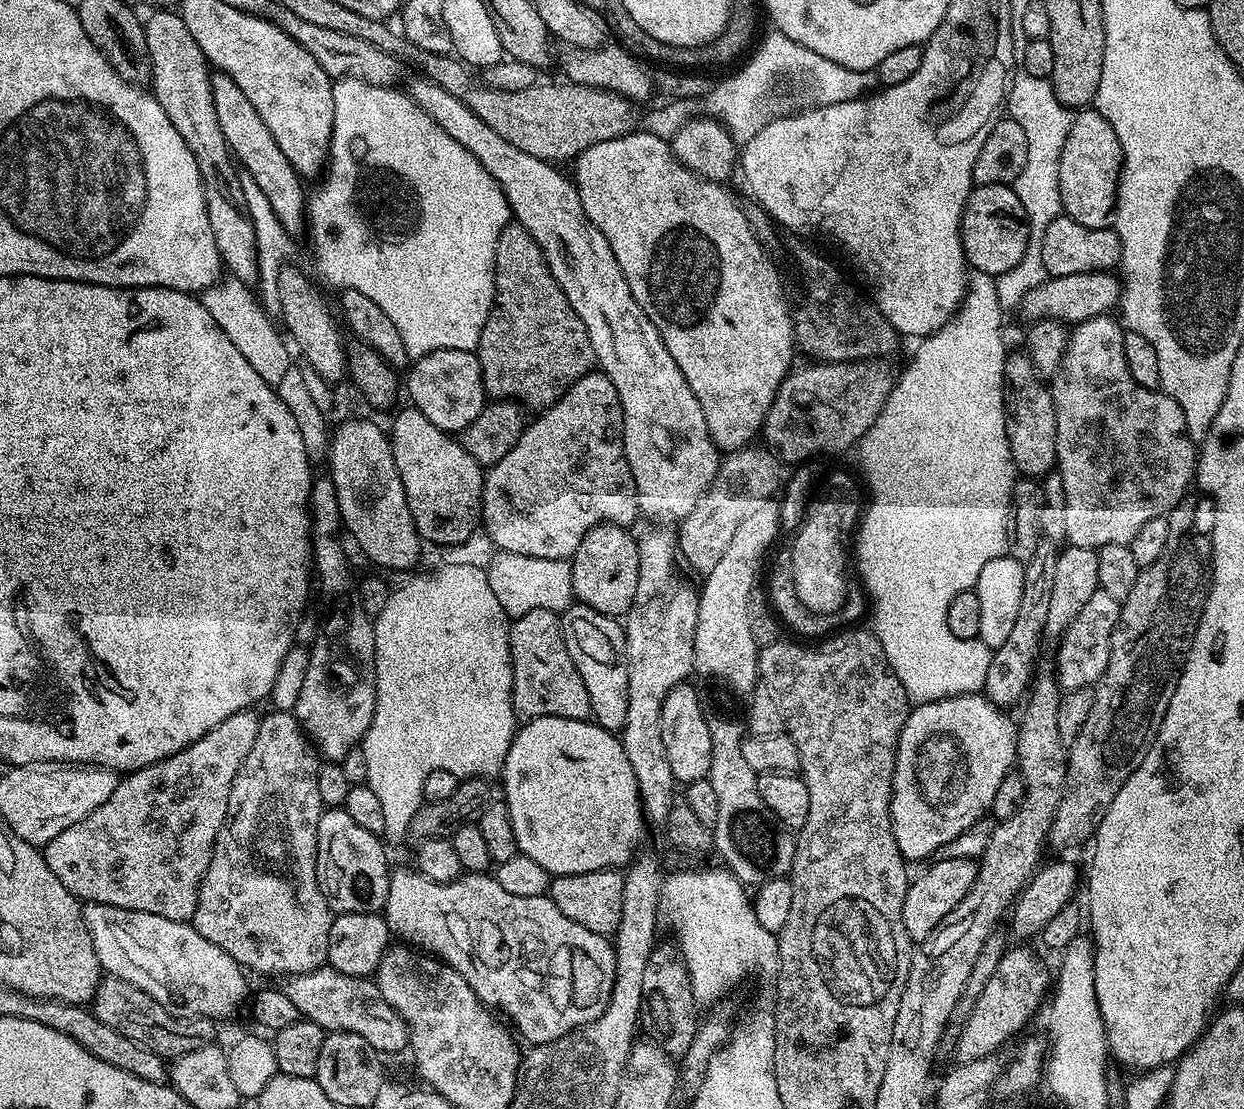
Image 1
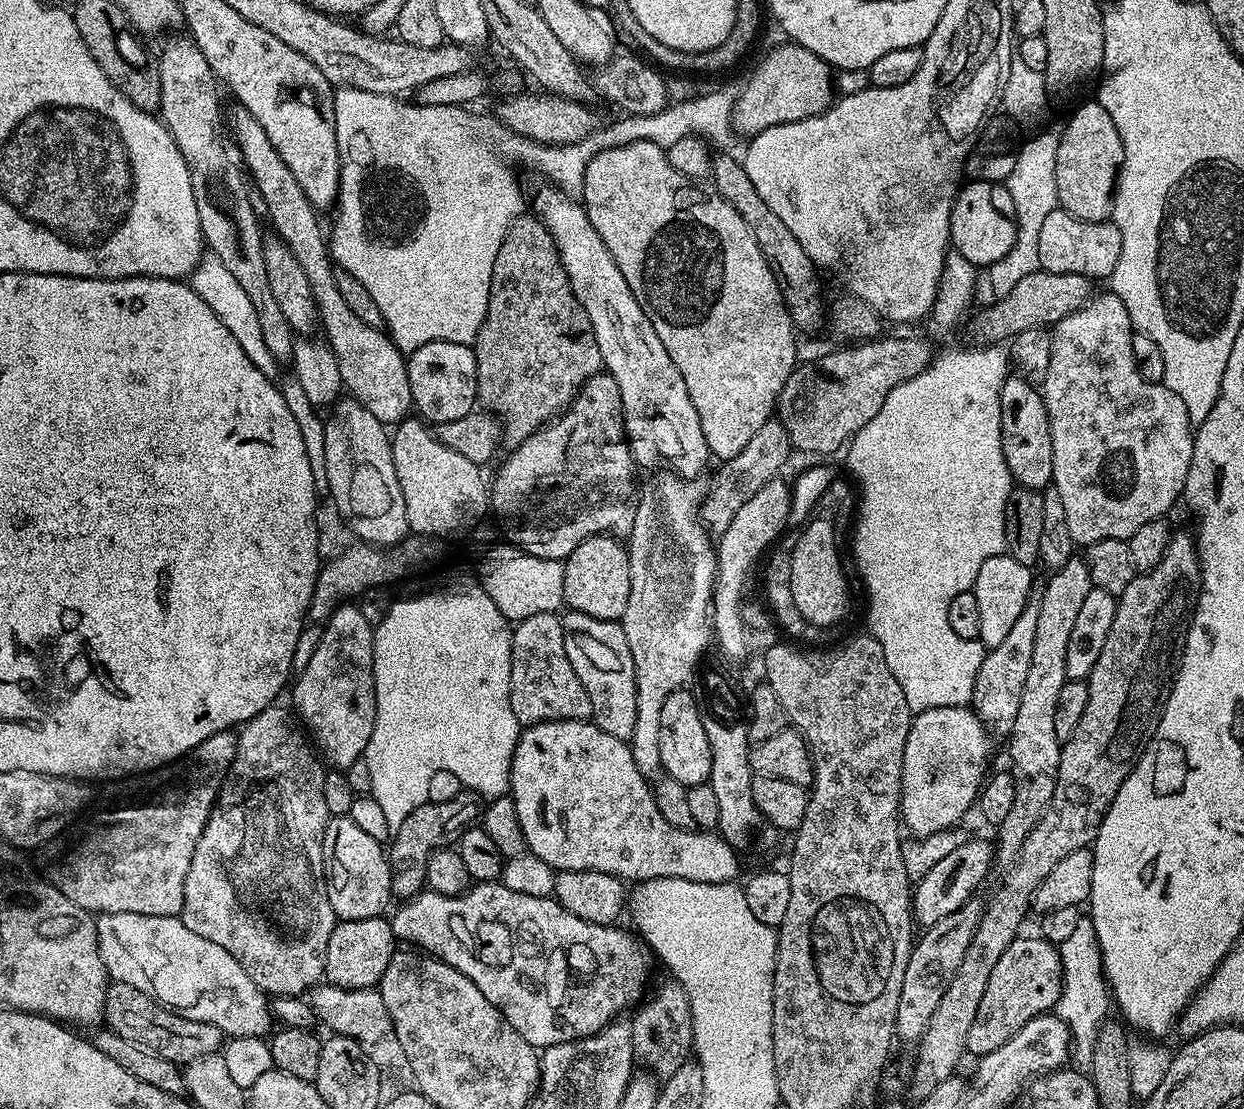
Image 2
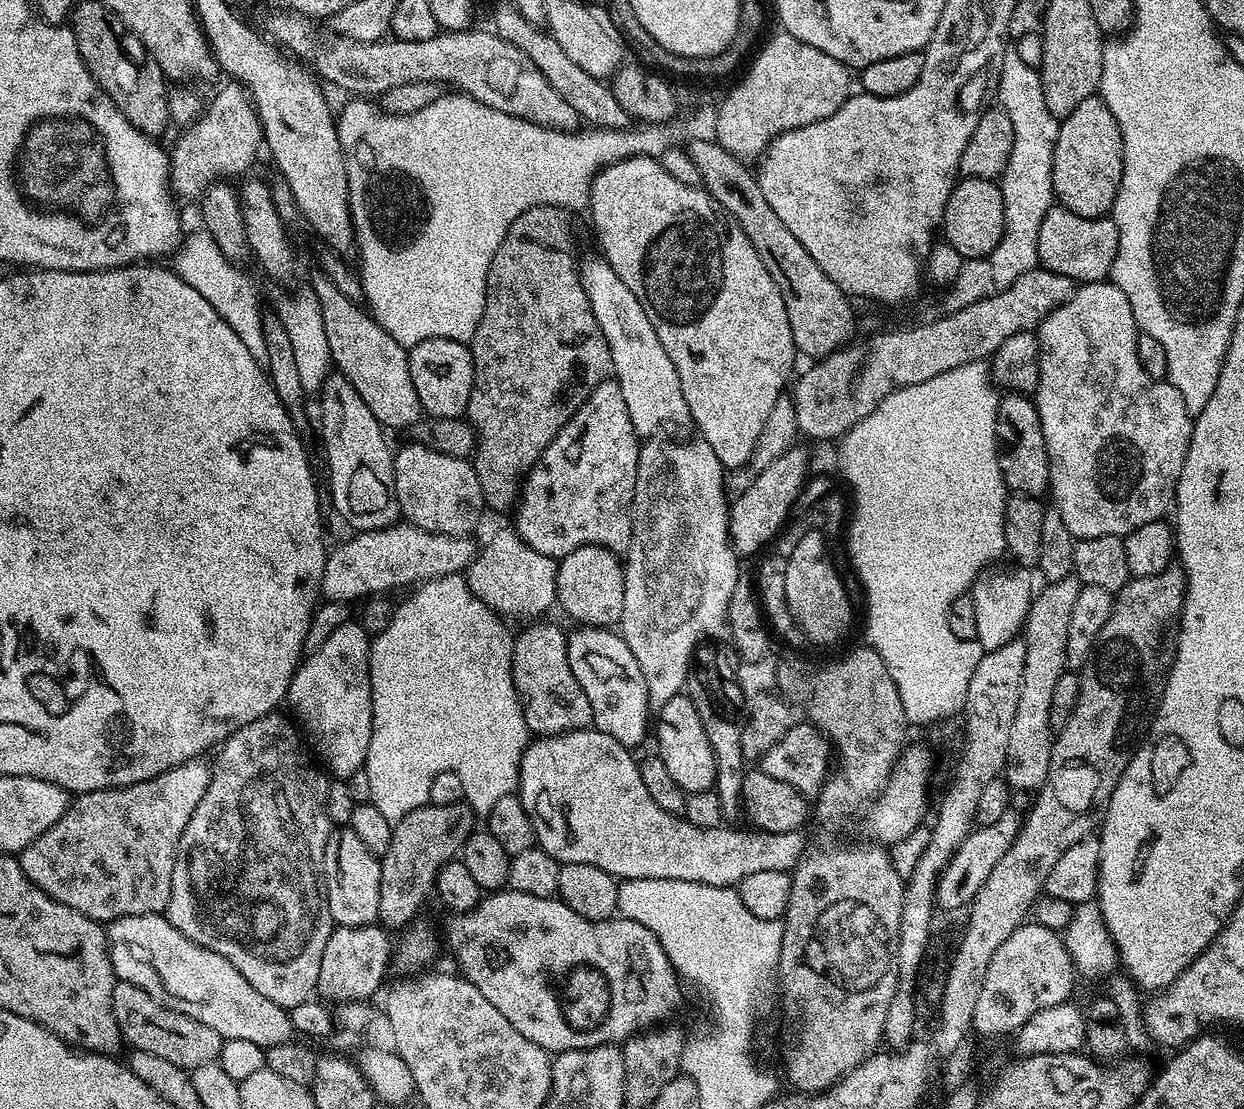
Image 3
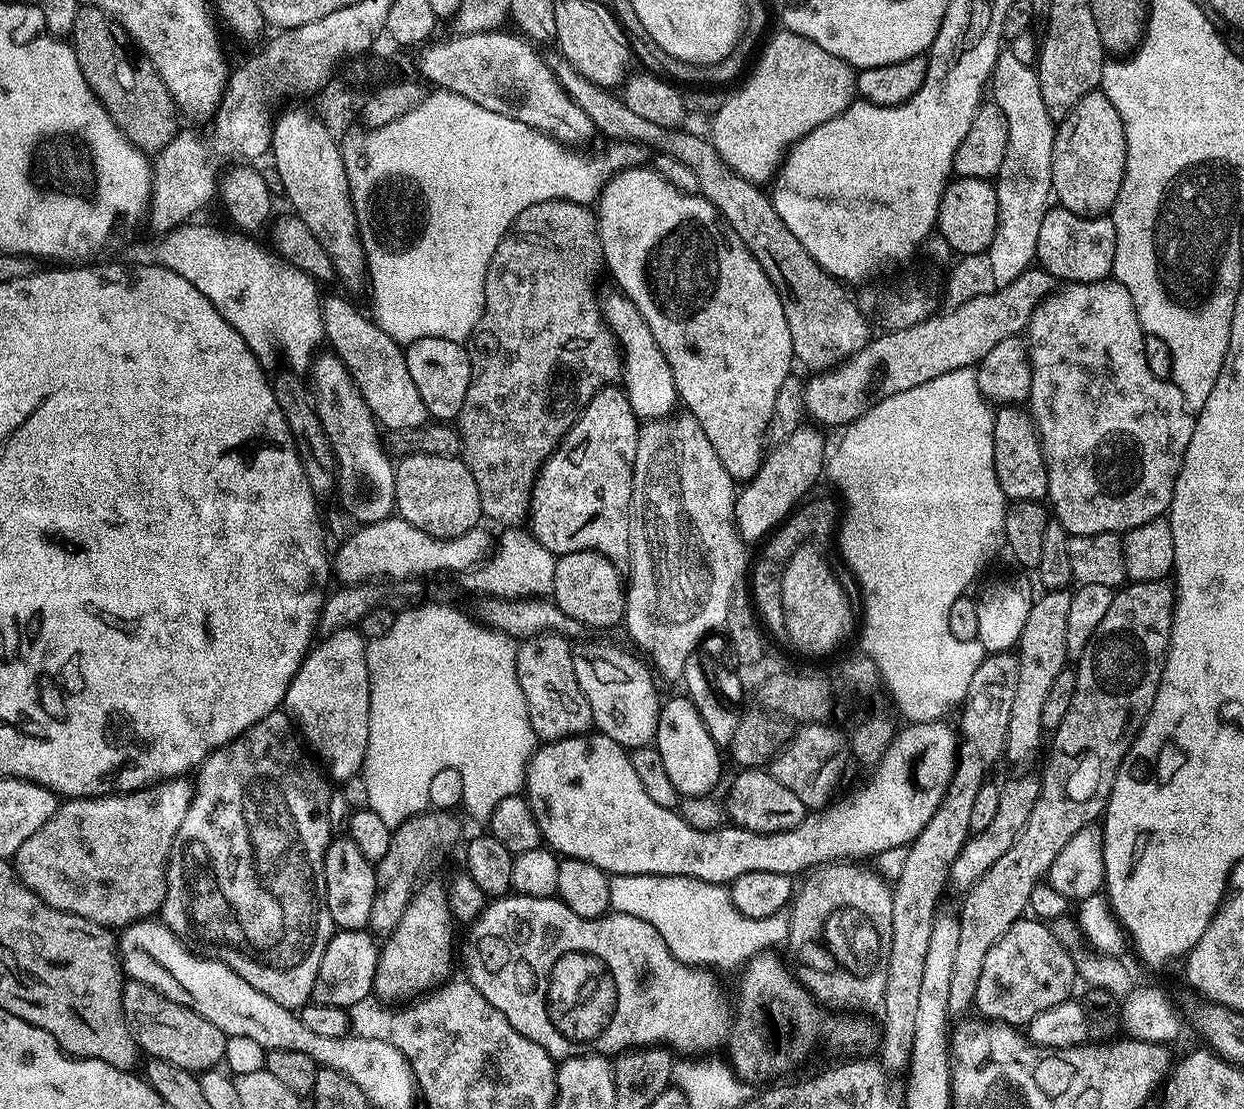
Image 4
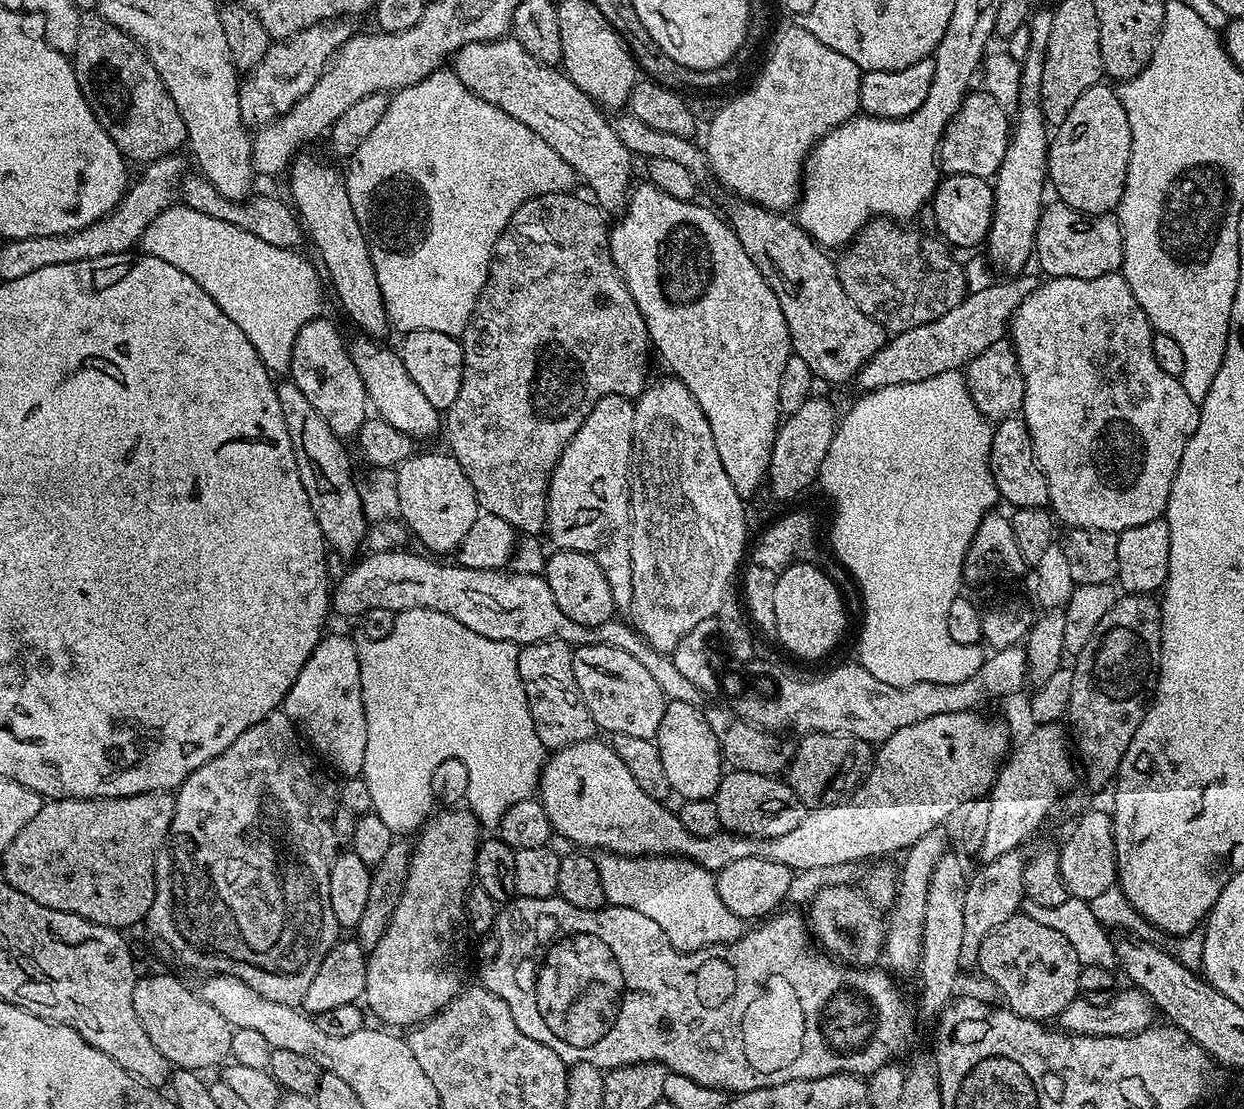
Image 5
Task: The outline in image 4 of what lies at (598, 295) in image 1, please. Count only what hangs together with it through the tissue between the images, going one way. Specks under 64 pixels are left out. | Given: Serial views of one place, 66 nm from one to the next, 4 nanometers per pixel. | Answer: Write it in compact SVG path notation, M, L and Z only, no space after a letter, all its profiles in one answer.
M615 294L603 303L602 311L604 319L608 321L611 329L615 332L621 351L624 353L622 358L622 387L628 394L630 406L636 411L637 417L645 419L655 419L657 416L665 416L673 411L672 406L677 405L678 397L676 387L674 386L674 374L670 374L670 366L666 362L666 358L662 354L662 350L658 350L658 342L654 342L654 334L650 334L650 326L646 326L646 322L642 318L642 314L638 314L638 306L634 306L634 302L630 302L628 297L623 294Z

